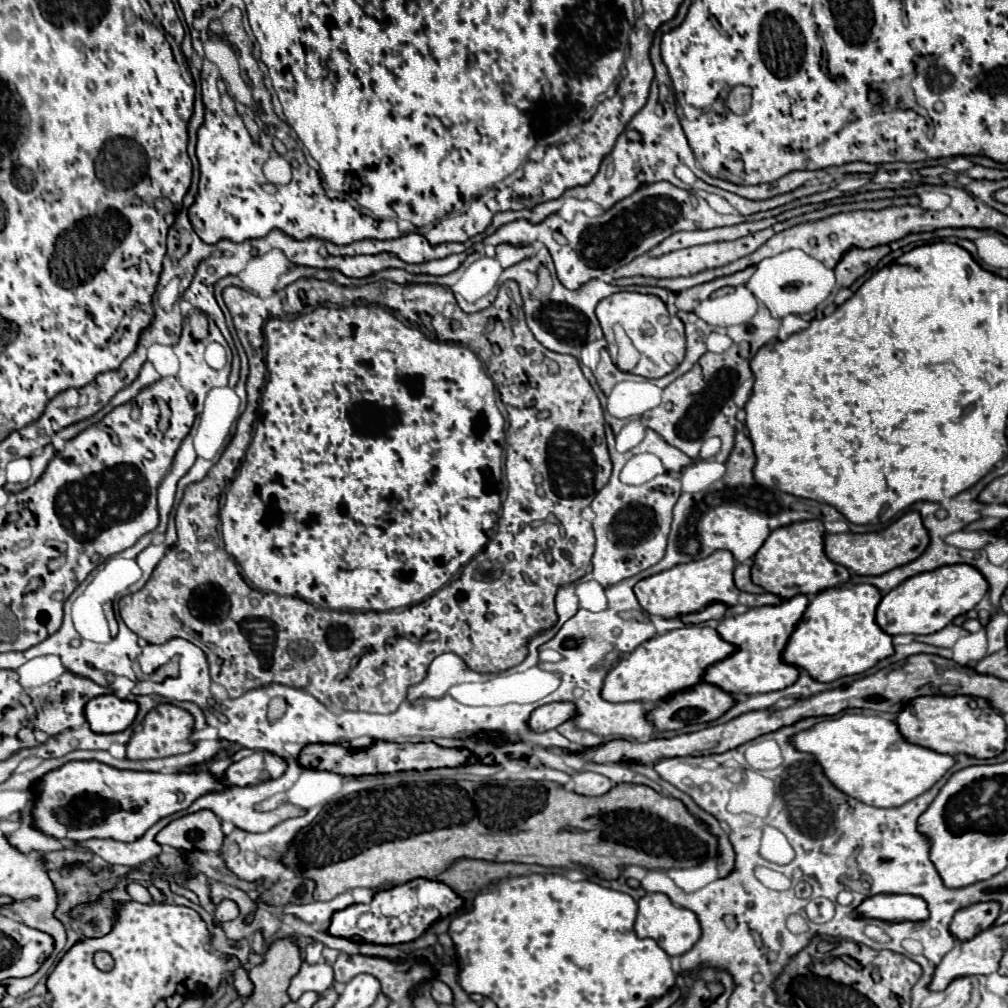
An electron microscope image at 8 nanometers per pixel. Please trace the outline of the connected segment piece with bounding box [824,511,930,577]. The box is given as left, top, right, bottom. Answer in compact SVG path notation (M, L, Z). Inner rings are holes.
M918 511L904 513L898 521L894 521L890 527L886 527L880 533L864 533L864 535L826 533L824 537L824 551L834 563L844 565L854 575L870 575L870 577L880 577L896 567L912 563L926 551L928 545L930 545L930 533L924 527Z

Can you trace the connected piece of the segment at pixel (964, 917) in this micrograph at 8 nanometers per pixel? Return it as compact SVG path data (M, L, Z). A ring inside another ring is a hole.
M994 901L976 903L976 905L962 909L954 915L952 925L950 925L950 933L958 941L970 941L976 933L992 927L998 913L1000 913L1000 905Z

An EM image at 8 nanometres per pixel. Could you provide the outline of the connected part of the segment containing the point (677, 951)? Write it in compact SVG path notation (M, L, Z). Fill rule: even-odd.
M648 893L638 901L638 917L636 917L636 935L654 939L670 957L686 953L700 939L700 925L692 911L676 907L662 893Z

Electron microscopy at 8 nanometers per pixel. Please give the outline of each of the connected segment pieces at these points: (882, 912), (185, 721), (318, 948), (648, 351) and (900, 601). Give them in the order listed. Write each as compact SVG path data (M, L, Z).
M874 895L862 901L856 909L860 915L880 921L924 921L928 909L920 897L914 895Z
M160 705L146 715L142 723L142 731L134 733L132 739L128 741L126 757L138 761L138 759L156 759L156 757L186 753L194 749L194 745L190 743L190 735L192 735L192 715L174 705Z
M310 943L310 945L306 947L306 961L308 961L310 965L320 963L320 961L322 961L322 949L324 949L324 945L320 945L320 943Z
M614 293L612 297L606 297L600 301L600 305L596 307L596 317L602 325L604 331L604 339L608 341L608 351L612 361L616 361L618 355L618 345L614 341L614 325L622 325L622 329L626 331L626 335L632 339L634 347L640 353L640 361L638 365L632 369L632 373L648 377L648 379L658 379L668 375L670 371L674 371L680 361L684 359L686 353L686 345L684 345L684 325L678 317L670 315L666 305L654 297L654 295L642 295L642 293Z
M944 565L940 569L920 573L900 583L896 589L886 593L876 609L876 623L888 635L912 633L930 635L952 623L954 617L966 615L974 609L980 599L988 593L988 583L984 575L972 565Z

